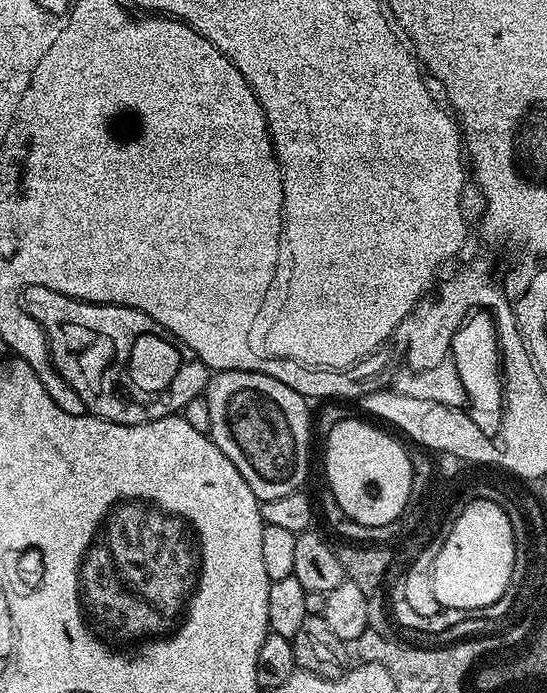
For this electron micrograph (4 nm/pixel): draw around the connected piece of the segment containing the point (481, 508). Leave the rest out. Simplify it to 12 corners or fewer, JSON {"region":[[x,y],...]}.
{"region":[[474,500],[432,560],[444,610],[490,606],[510,586],[506,510]]}

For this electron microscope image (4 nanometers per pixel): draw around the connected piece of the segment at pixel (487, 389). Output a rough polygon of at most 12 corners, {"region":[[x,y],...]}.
{"region":[[492,315],[453,333],[450,358],[470,418],[495,439],[502,361]]}

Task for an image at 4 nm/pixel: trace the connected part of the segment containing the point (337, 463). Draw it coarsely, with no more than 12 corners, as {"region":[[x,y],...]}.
{"region":[[349,418],[326,437],[324,476],[352,524],[394,522],[409,449]]}

